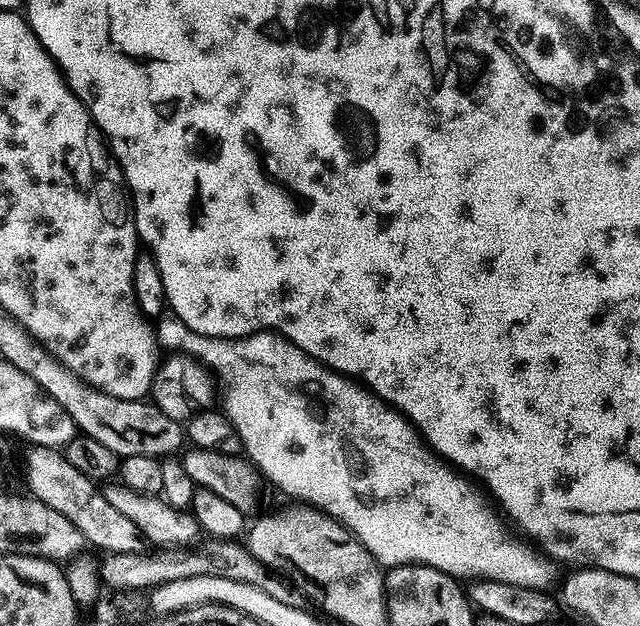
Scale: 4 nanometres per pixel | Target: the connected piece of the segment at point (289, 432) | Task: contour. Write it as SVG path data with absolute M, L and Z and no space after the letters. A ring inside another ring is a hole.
M166 315L157 322L156 336L158 344L163 350L170 349L166 351L177 351L179 354L189 355L197 359L216 378L217 384L220 386L221 412L225 413L226 418L232 423L232 427L236 427L236 431L242 440L245 456L252 462L253 468L265 480L267 477L276 488L283 489L288 496L303 497L306 500L303 502L307 506L317 507L327 517L332 517L335 521L344 525L353 533L355 539L369 551L379 565L383 567L416 564L430 565L434 569L439 569L450 574L455 579L462 578L462 575L468 575L467 577L488 577L493 581L512 583L525 589L539 588L543 585L542 583L549 581L550 568L552 568L551 562L545 556L535 552L529 544L526 544L526 546L521 545L518 541L513 541L502 530L501 523L494 518L489 507L482 502L483 494L481 492L478 494L473 489L475 486L465 476L455 472L433 449L429 448L426 442L422 440L418 430L397 409L391 409L386 402L375 397L369 389L363 387L357 380L326 368L323 362L315 361L314 358L309 357L300 347L296 347L291 341L287 341L285 337L273 331L254 333L251 337L205 337L189 329L177 317Z

